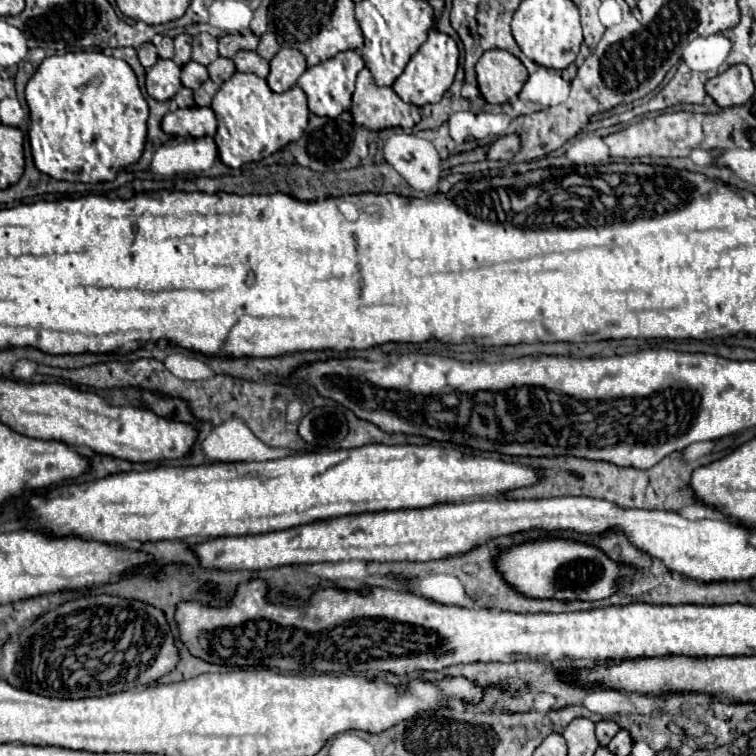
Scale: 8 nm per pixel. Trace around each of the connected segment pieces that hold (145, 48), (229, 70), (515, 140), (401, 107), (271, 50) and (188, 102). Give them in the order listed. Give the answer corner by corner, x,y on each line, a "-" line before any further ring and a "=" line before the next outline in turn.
142,44
138,48
138,60
144,68
152,68
156,62
158,62
158,52
156,52
156,46
154,44
=
218,58
212,64
208,64
210,80
216,82
216,84
226,82
234,72
236,72
236,68
234,68
234,62
230,58
=
504,136
498,138
490,150
488,150
488,160
512,160
512,156
520,150
520,136
=
368,68
358,74
350,112
354,122
368,130
384,130
396,126
410,130
418,122
418,108
406,104
392,88
376,86
=
266,32
264,36
260,36
260,44
258,44
258,54
266,60
272,60
272,56
280,50
280,44
276,42
276,36
272,32
=
180,88
180,92
174,96
178,108
188,108
194,106
194,98
192,98
192,90
190,88

